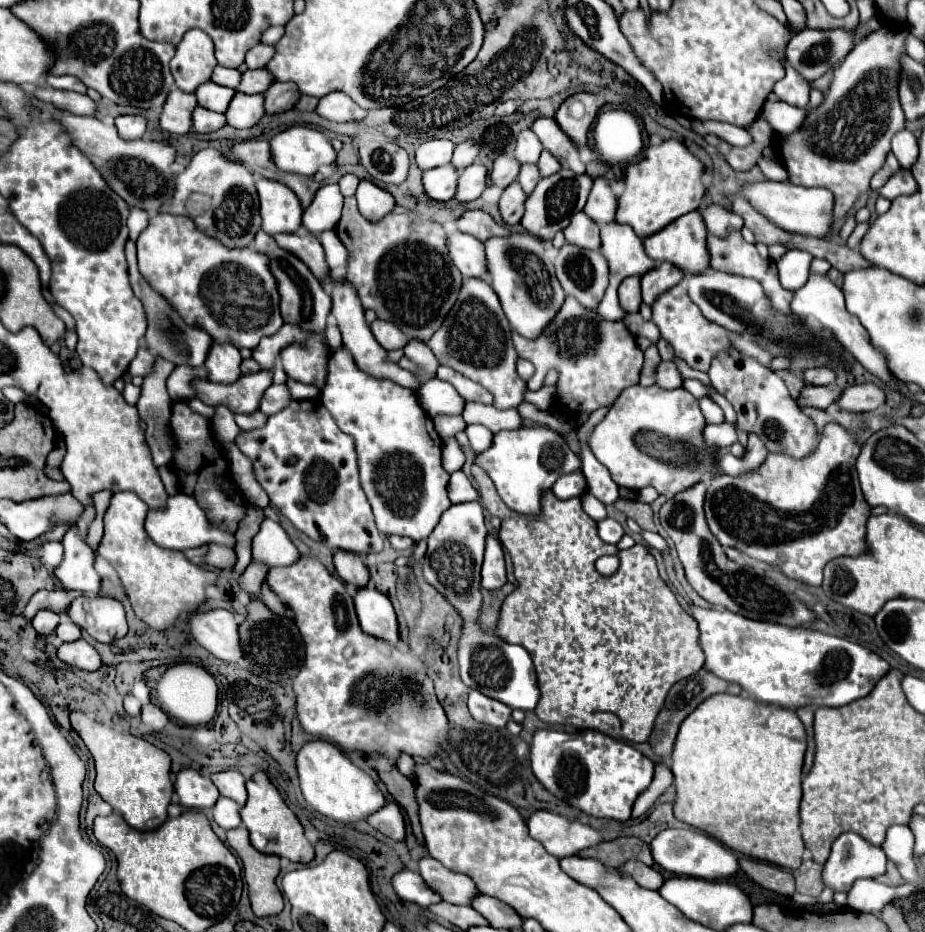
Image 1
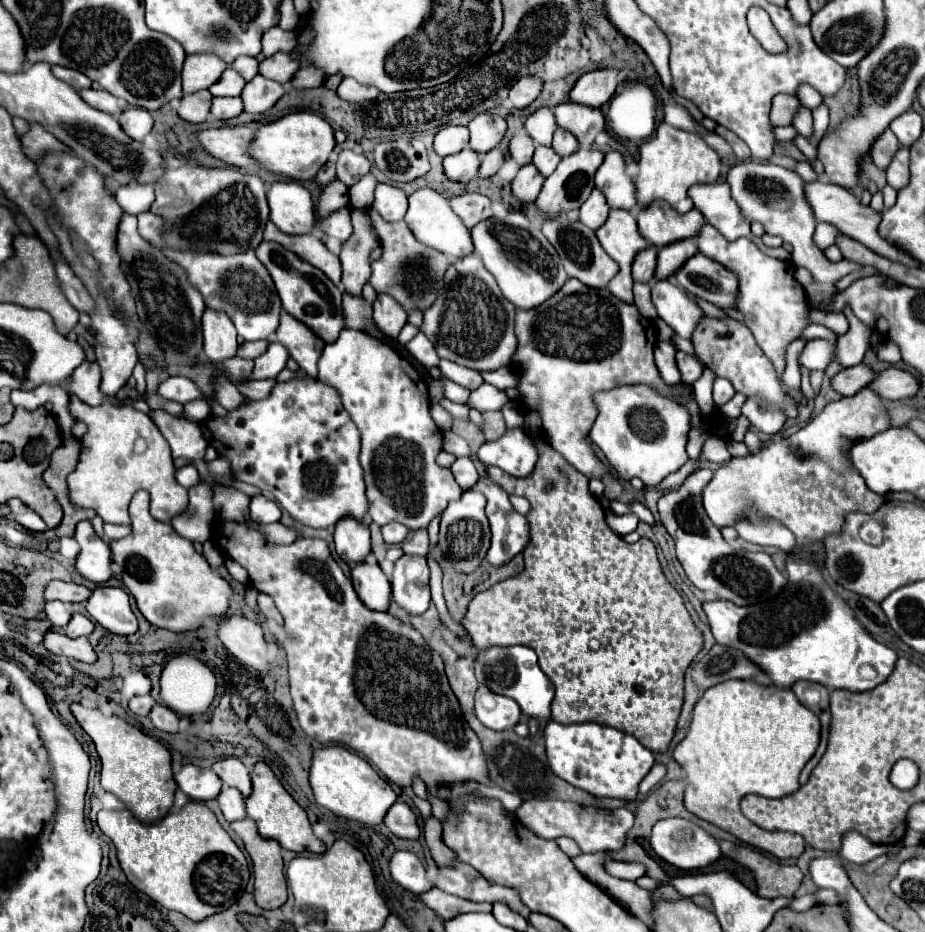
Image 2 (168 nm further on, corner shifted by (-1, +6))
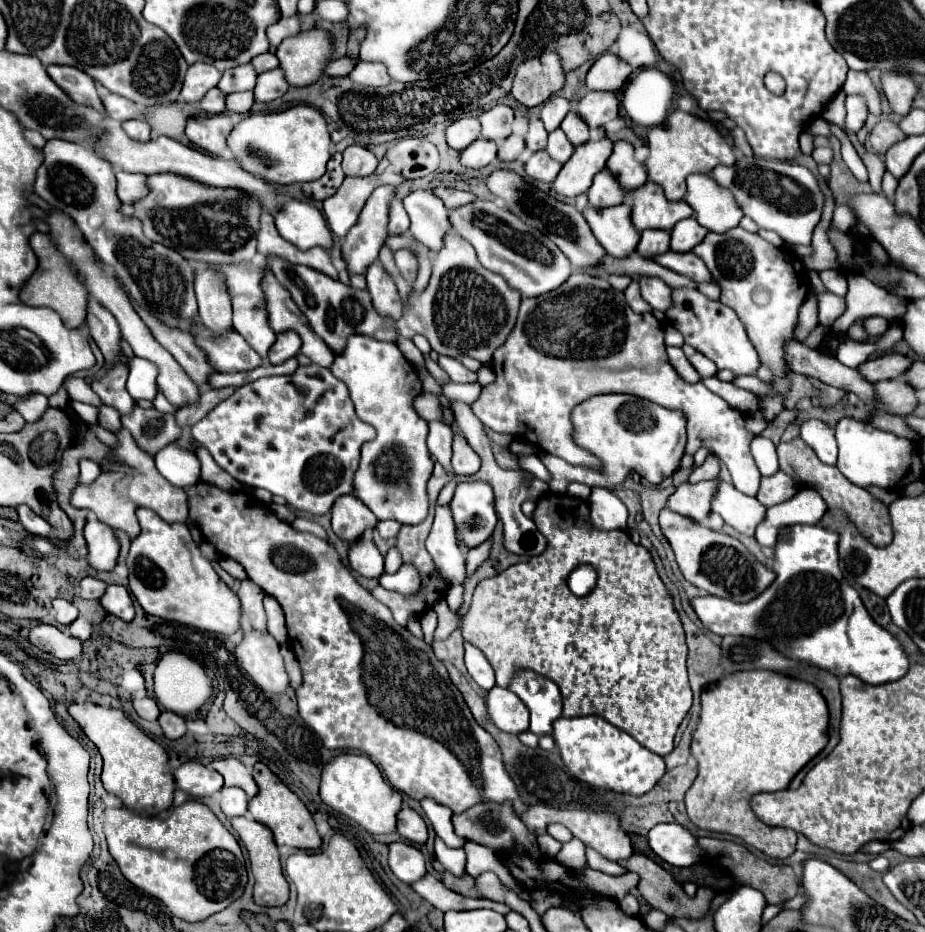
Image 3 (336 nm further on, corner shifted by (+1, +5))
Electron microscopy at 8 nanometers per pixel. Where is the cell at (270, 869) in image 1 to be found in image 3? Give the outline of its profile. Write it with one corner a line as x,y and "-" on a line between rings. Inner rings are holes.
249,815
233,817
231,825
237,831
237,835
241,837
241,841
243,841
243,845
247,847
247,853
249,853
251,871
253,871
253,877
255,877
255,903
263,905
263,907
285,905
289,901
289,885
287,885
287,881
285,881
283,873
281,873
279,851
277,851
277,845
273,841
271,831
265,825
261,825
255,819
251,819

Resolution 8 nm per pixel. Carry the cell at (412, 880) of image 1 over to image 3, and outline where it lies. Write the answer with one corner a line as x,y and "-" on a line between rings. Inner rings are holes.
407,843
389,845
389,867
397,879
413,885
417,879
425,877
425,857
423,853

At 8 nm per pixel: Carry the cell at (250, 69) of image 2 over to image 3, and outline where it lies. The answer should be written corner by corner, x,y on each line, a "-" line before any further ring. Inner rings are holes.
273,53
257,55
257,59
253,59
251,65
253,65
253,69
255,69
257,73
261,73
261,71
269,71
269,69
275,69
275,67
277,67
277,57
275,57

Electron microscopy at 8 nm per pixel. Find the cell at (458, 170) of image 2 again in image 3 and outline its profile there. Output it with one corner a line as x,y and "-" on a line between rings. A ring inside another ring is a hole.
477,139
467,149
461,151
459,163
469,169
481,169
481,167
489,165
495,159
495,155
497,155
497,143

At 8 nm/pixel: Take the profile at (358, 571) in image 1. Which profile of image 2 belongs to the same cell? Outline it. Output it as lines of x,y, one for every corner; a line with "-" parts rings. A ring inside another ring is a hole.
341,518
335,524
335,550
337,554
347,562
347,564
357,564
363,562
371,550
371,536
369,536
369,526
363,522
355,522
355,518

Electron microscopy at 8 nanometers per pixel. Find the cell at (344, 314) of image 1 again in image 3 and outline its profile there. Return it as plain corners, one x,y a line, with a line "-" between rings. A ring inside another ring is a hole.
381,185
373,191
373,195
369,197
369,201
365,203
359,221
353,225
353,229
349,229
349,233
343,237
341,241
341,255
343,261
347,263
347,271
353,275
363,275
369,267
369,263
373,263
379,255
379,249
383,247
385,239
387,239
387,207
389,207
389,199
395,197
395,187
393,185

